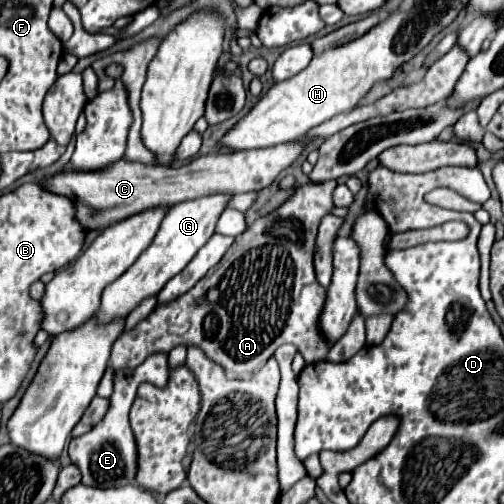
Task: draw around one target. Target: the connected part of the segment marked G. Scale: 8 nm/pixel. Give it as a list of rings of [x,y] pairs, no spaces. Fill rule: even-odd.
[[[209,195],[209,197],[197,197],[191,201],[175,203],[171,209],[167,209],[159,231],[155,233],[151,245],[139,255],[139,259],[117,279],[113,281],[101,297],[101,307],[95,313],[99,321],[113,321],[115,317],[123,317],[131,313],[145,297],[157,295],[163,285],[181,273],[187,263],[197,255],[197,251],[209,241],[209,237],[215,233],[215,223],[219,215],[225,211],[227,201],[231,201],[231,195]]]

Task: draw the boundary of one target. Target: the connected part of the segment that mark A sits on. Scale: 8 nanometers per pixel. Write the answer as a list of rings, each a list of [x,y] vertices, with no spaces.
[[[337,181],[325,183],[305,183],[295,189],[295,193],[281,203],[275,211],[257,217],[253,225],[249,225],[241,235],[235,237],[235,245],[223,255],[223,261],[195,285],[171,301],[171,305],[157,305],[145,319],[141,319],[133,329],[125,331],[113,345],[111,367],[117,369],[135,369],[141,365],[151,353],[163,351],[169,353],[177,345],[197,345],[201,347],[215,363],[223,365],[227,375],[239,377],[255,373],[265,365],[265,361],[275,353],[275,349],[283,343],[291,343],[305,357],[306,364],[323,361],[331,345],[321,337],[317,329],[317,319],[325,303],[325,289],[315,281],[313,269],[313,251],[317,225],[323,215],[333,209],[333,189]]]

